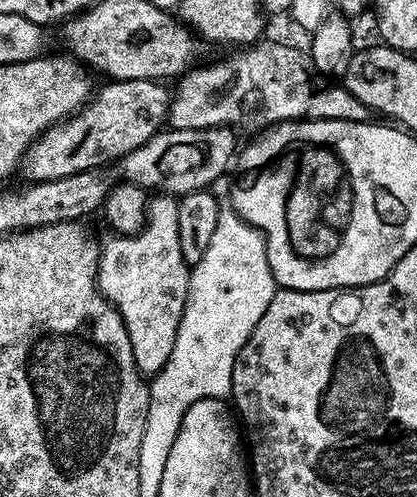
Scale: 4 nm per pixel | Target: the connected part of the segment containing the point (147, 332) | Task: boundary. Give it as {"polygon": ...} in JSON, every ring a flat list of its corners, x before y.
{"polygon":[[157,193,148,200,145,225,132,237,112,237,99,247,97,261,97,287,105,299,123,317,127,325,127,333,131,337,131,353,135,357,135,365,142,376,158,375,167,365,167,357,171,357,171,349,175,345,175,333,179,333,179,321,187,301,189,292,190,264,183,257,183,249,179,245,179,213,177,199,164,193]]}

